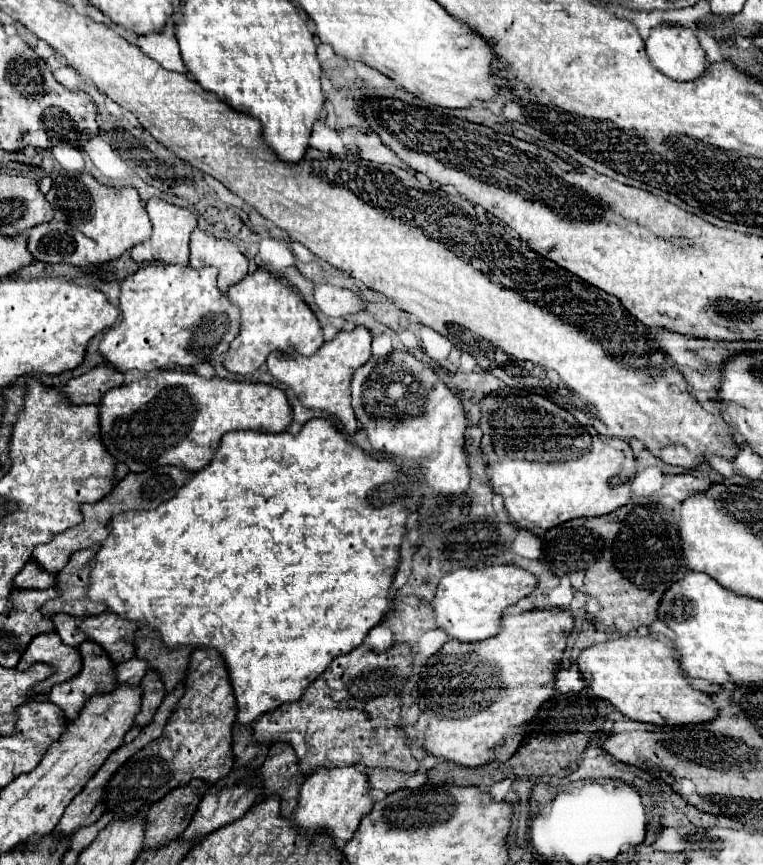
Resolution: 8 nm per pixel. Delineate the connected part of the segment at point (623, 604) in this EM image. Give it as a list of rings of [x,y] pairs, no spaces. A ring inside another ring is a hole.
[[[636,499],[620,509],[602,515],[602,517],[586,517],[586,519],[570,519],[558,527],[552,527],[542,537],[542,563],[550,563],[556,577],[570,579],[572,587],[580,593],[586,593],[590,599],[600,603],[600,611],[594,617],[596,631],[608,633],[616,631],[620,635],[630,633],[638,627],[648,627],[656,621],[656,609],[662,593],[678,581],[688,569],[682,561],[678,531],[676,531],[676,515],[674,511],[658,505],[654,499]]]

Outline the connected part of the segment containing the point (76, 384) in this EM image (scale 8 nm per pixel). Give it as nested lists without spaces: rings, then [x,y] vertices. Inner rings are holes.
[[[98,365],[92,371],[72,377],[64,389],[62,395],[72,403],[72,405],[84,405],[84,403],[98,403],[100,397],[124,383],[124,375],[112,369],[110,365]]]

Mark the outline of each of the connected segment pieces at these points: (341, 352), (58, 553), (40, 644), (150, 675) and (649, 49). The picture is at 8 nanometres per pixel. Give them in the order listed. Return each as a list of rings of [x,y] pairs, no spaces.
[[[354,327],[352,331],[338,331],[338,335],[324,343],[314,355],[304,357],[304,355],[284,355],[284,353],[272,353],[266,361],[268,373],[276,379],[282,381],[284,385],[292,387],[296,393],[298,401],[306,409],[320,409],[330,415],[334,415],[344,431],[352,437],[356,433],[356,417],[350,407],[350,383],[356,373],[368,359],[370,359],[370,333],[364,327]]]
[[[50,541],[50,543],[42,543],[34,547],[32,561],[36,561],[44,571],[56,575],[60,569],[64,569],[64,565],[68,563],[74,551],[78,549],[52,549],[52,541]]]
[[[54,631],[34,637],[34,641],[30,641],[28,649],[20,657],[16,669],[26,670],[32,663],[46,663],[46,665],[56,667],[56,671],[50,677],[46,677],[44,681],[40,681],[40,685],[36,685],[32,689],[32,695],[48,693],[52,685],[72,679],[82,667],[82,659],[80,659],[78,649],[64,645]]]
[[[154,671],[146,673],[146,677],[140,683],[140,689],[142,689],[142,709],[134,719],[134,727],[146,727],[152,721],[156,709],[160,707],[164,695],[166,695],[164,685]]]
[[[660,23],[656,27],[652,27],[648,39],[646,39],[646,53],[650,63],[664,73],[670,79],[676,81],[692,81],[696,77],[700,77],[706,69],[706,59],[704,59],[704,49],[700,47],[694,31],[690,27],[678,25],[678,23]]]

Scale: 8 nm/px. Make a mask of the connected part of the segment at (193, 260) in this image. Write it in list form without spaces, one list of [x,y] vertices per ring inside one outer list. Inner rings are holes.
[[[196,229],[190,239],[190,265],[218,267],[218,289],[222,289],[222,293],[248,275],[248,259],[238,247],[232,241],[216,239],[202,229]]]

